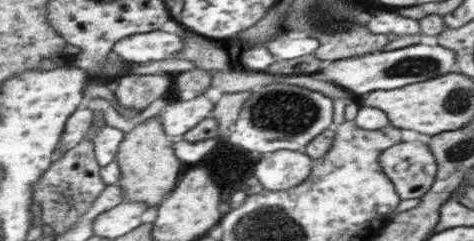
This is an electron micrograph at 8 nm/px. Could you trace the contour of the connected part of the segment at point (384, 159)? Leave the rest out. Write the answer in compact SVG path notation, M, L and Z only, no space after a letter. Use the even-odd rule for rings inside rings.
M419 141L397 142L396 145L385 149L379 156L381 169L396 187L396 193L401 199L420 198L435 180L437 165L431 156L427 144Z

